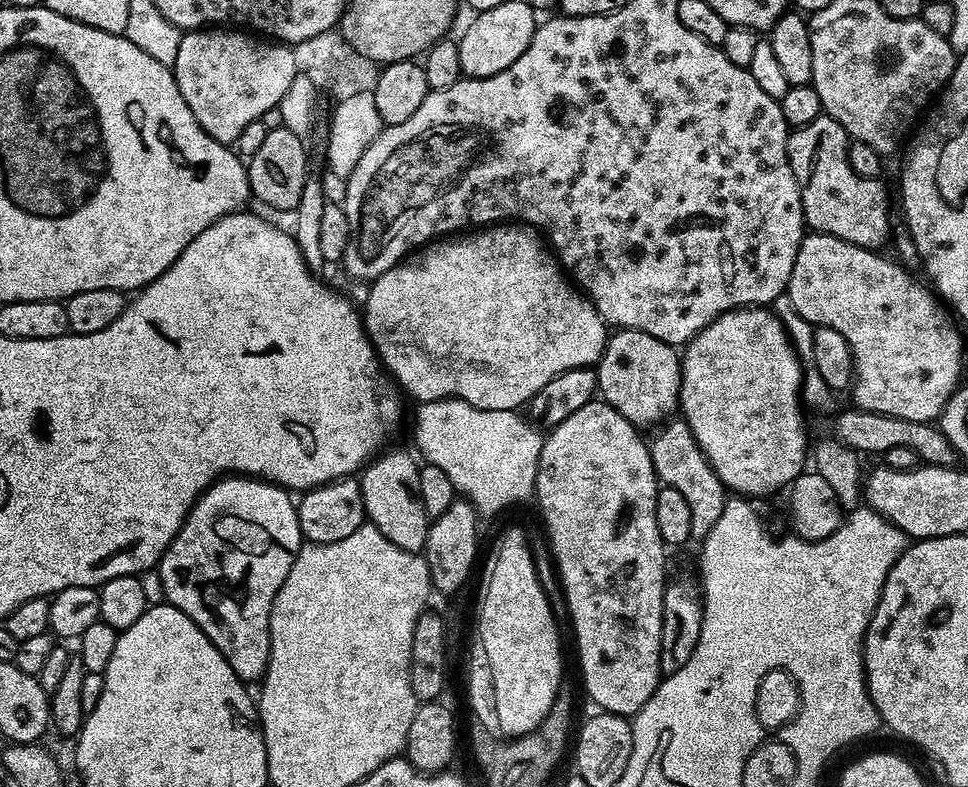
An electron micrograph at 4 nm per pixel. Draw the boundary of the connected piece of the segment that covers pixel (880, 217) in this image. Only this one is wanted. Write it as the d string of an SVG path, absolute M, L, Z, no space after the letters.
M821 114L805 128L788 137L788 161L800 187L804 222L812 232L836 236L859 248L879 249L888 236L892 220L888 217L888 192L880 180L864 180L848 161L848 131L827 114Z

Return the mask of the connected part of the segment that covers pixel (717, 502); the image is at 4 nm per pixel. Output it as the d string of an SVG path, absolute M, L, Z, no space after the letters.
M682 418L670 420L662 426L665 427L650 442L652 465L655 466L657 479L663 485L678 490L690 506L691 537L702 540L708 536L714 522L721 517L728 494L724 484L714 474L713 468L709 466L700 444L688 424Z

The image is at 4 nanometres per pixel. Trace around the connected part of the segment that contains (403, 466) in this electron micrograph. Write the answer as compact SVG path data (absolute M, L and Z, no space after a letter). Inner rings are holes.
M404 452L377 455L359 477L364 515L394 546L419 553L426 542L430 517L420 497L420 469ZM369 467L369 468L368 468ZM368 468L368 469L367 469Z

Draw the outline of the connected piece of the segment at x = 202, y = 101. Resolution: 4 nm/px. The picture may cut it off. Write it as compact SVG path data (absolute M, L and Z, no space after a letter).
M197 26L185 31L170 67L178 90L182 98L186 98L186 106L190 106L190 114L194 114L198 126L202 126L202 130L216 140L234 142L249 121L263 117L268 108L279 106L298 73L293 49L289 45L268 38L259 40L251 36L256 35L251 31L239 32L236 28L224 27L228 26Z

